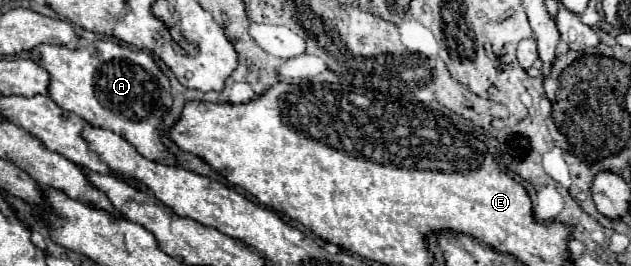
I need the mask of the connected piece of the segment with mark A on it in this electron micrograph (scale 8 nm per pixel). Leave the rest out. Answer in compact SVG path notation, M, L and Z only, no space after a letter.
M99 40L77 50L41 44L31 52L31 56L51 74L49 96L63 110L81 116L95 128L105 128L119 134L147 160L169 166L177 164L175 156L161 142L159 132L163 116L171 108L171 84L149 52L135 52L135 48L119 42Z

